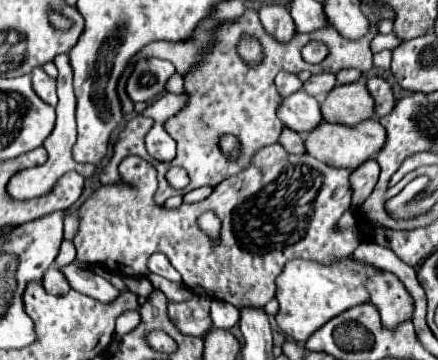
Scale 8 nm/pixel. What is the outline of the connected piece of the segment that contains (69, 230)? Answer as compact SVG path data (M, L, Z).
M71 212L67 218L65 218L65 238L67 240L73 240L75 234L79 230L79 214L77 212Z

